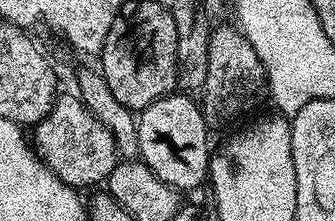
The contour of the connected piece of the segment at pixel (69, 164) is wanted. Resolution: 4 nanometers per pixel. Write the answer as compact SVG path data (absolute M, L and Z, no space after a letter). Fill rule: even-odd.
M76 93L57 94L50 113L42 122L35 124L34 131L36 136L33 134L30 142L36 156L48 164L48 168L66 185L77 189L92 187L95 183L107 184L116 164L122 159L110 129L106 129L106 125L102 125L102 121L90 113Z

